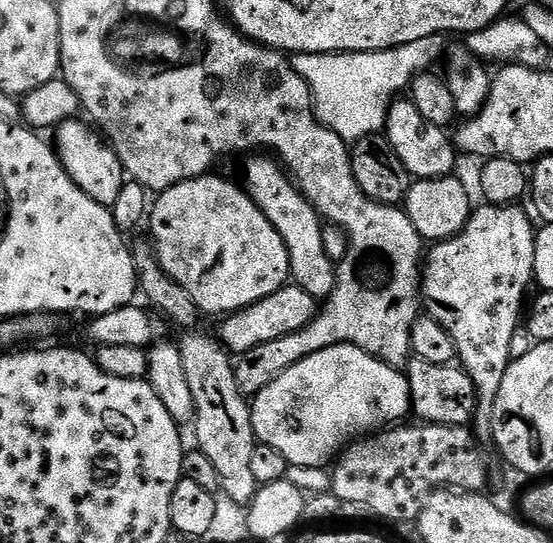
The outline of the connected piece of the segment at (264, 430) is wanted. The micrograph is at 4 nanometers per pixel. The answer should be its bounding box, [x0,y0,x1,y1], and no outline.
[252,345,411,466]

